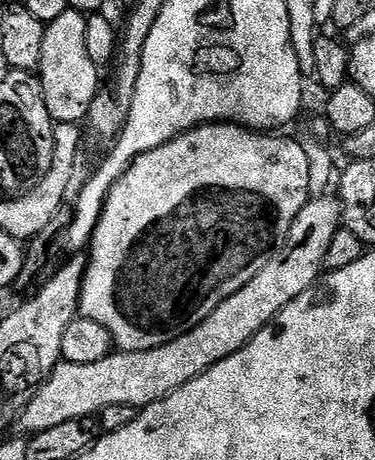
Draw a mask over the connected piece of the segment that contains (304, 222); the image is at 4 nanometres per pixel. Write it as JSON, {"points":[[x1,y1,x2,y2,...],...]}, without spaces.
{"points":[[336,195,310,198,303,206,303,210,299,210,283,246,277,255,271,258,271,262,267,262,267,266,263,266,263,270,259,270,259,274,255,274,255,278,251,278,247,286,235,290,231,298,219,302,219,306,215,306,215,310,211,310,211,314,207,314,207,318,203,318,203,322,199,322,199,326,195,326,187,334,163,346,155,346,151,350,142,352,114,350,107,358,103,358,103,362,90,362,88,366,79,366,76,362,58,364,21,413,19,428,25,431,22,433,32,434,51,430,63,422,71,422,75,418,84,416,96,417,107,406,116,404,140,410,175,394,179,386,187,386,187,382,199,378,207,370,211,370,211,366,223,362,223,358,243,350,243,346,247,346,247,342,251,342,251,338,255,338,259,330,267,327,288,304,295,302,299,294,303,294,311,285,316,284,323,275,327,250,331,250,331,238,335,238,335,234,342,227,341,201]]}

